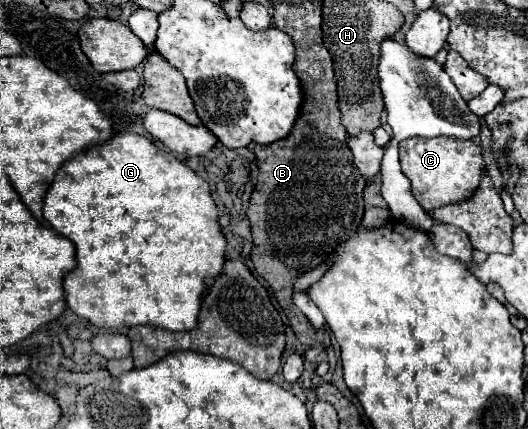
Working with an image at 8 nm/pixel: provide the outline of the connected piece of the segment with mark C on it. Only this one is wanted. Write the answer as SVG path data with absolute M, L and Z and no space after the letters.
M408 138L400 142L402 172L412 184L412 194L418 204L432 212L446 204L468 200L486 172L482 150L472 140L444 140L444 138Z

